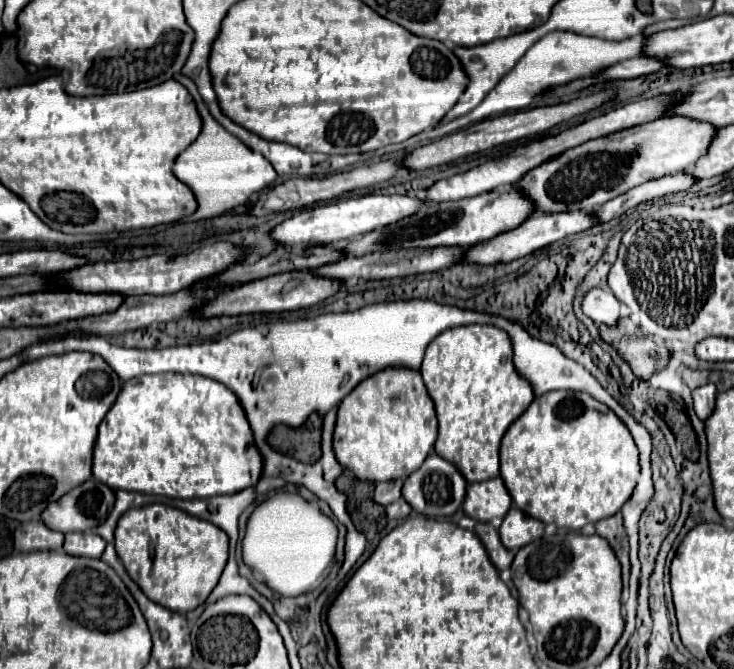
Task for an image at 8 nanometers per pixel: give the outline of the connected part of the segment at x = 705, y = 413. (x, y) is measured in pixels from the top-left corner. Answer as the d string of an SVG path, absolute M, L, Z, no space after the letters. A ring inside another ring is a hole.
M703 384L703 386L699 386L699 388L693 390L693 408L695 408L695 414L701 420L709 418L709 414L713 412L715 398L717 398L715 384Z

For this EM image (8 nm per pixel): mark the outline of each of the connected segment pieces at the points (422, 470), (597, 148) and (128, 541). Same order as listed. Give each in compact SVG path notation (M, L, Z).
M429 454L425 462L413 474L409 474L401 492L405 502L419 514L429 518L447 518L453 516L457 508L463 504L465 490L467 490L467 482L465 478L461 478L461 472L451 462L445 462L441 456Z
M685 118L653 120L575 146L565 154L559 154L557 158L551 158L549 162L529 170L529 174L525 174L517 186L521 186L519 190L539 212L593 210L647 180L691 168L693 162L705 154L713 134L713 126Z
M149 504L127 510L115 528L115 550L143 594L175 612L189 612L211 594L227 558L227 534L177 508Z

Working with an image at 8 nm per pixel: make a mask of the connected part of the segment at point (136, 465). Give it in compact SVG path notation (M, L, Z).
M171 372L169 374L143 374L143 376L123 382L115 404L111 406L111 410L105 414L103 422L99 424L97 442L93 448L93 478L95 480L107 484L111 490L159 494L159 496L167 496L167 498L211 498L217 494L235 494L243 488L255 486L261 476L261 468L263 468L261 454L255 448L253 434L249 430L249 422L247 422L245 412L243 412L241 404L237 402L235 394L229 388L225 388L221 382L215 382L211 378L197 376L197 374L171 374Z

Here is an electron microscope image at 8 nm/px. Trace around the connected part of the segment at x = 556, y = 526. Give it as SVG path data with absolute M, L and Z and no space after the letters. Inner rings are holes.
M557 390L557 392L547 392L543 396L537 396L531 406L523 412L523 416L519 416L509 430L505 432L503 440L501 440L501 478L515 502L515 506L519 510L525 510L525 514L541 520L545 525L544 536L555 536L555 534L567 534L567 532L575 532L575 534L583 534L583 536L593 536L595 532L595 524L603 518L609 518L613 514L617 514L621 510L621 506L629 500L629 496L633 494L635 482L637 482L637 474L639 474L639 452L637 446L629 434L629 430L625 428L625 424L609 410L605 408L601 402L597 402L595 398L591 398L585 392L571 392L571 390Z

